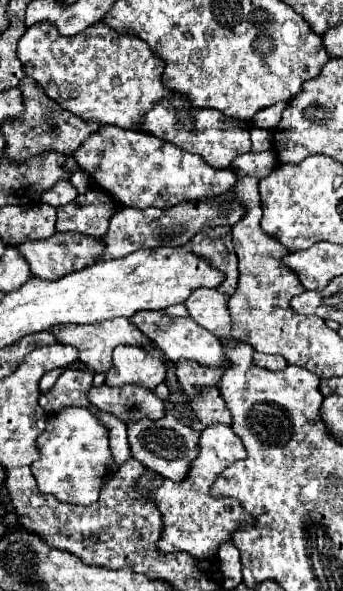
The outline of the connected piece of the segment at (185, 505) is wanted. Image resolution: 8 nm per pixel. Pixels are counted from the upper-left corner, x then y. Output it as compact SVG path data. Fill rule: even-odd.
M211 423L201 431L197 445L199 453L191 461L189 473L183 481L175 483L171 479L157 475L151 469L145 469L145 473L137 479L139 495L153 501L163 519L161 539L157 541L159 553L185 551L195 559L215 557L217 545L221 545L221 541L229 541L229 533L233 533L233 529L241 525L241 517L245 517L237 501L217 501L217 497L209 497L209 485L213 485L217 475L221 475L221 469L245 457L241 439L237 439L237 435L233 433L233 429L229 429L229 425Z

